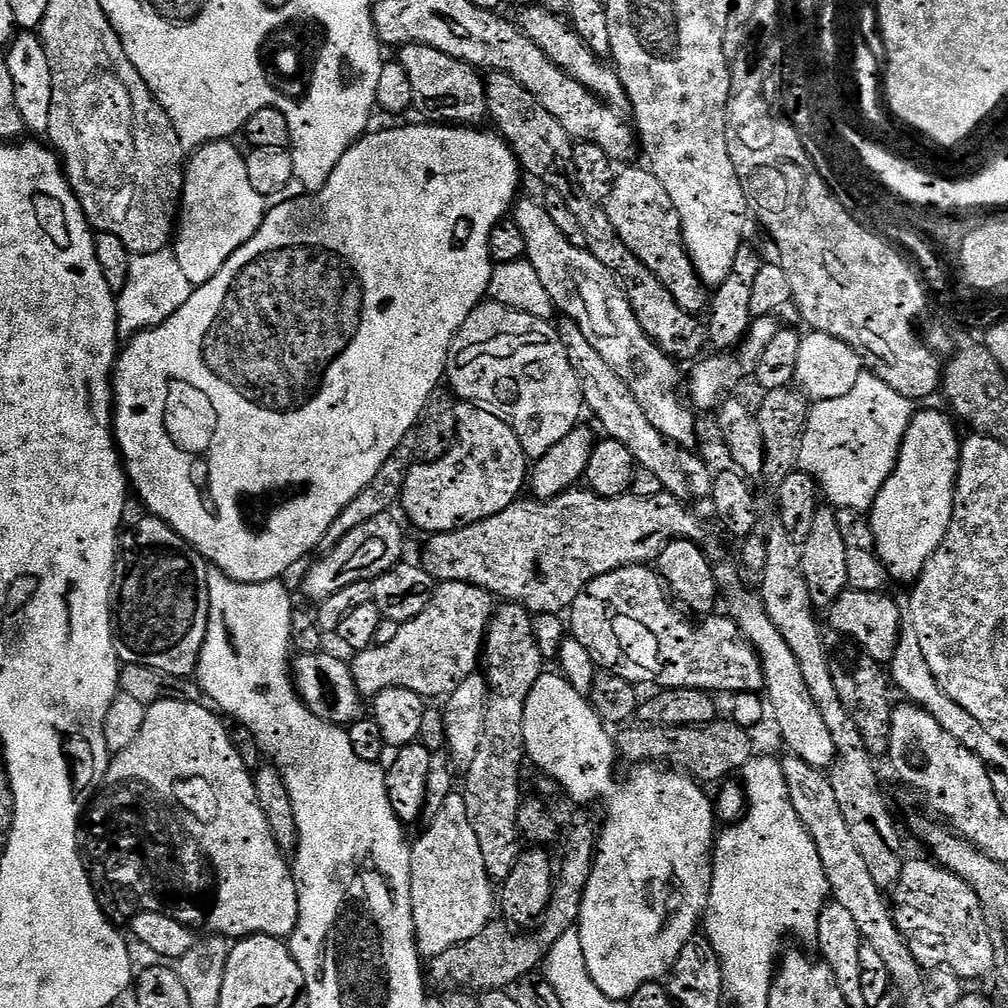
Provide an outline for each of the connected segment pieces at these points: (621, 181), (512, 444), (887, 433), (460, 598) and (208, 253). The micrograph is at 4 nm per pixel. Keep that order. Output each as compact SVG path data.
M625 167L617 175L606 205L610 222L626 247L661 280L662 286L669 288L674 302L686 312L700 314L704 307L704 311L709 307L710 296L705 285L701 284L692 258L684 246L680 216L672 199L664 193L660 179L647 167L634 167Z
M487 410L481 411L480 424L456 425L456 438L452 449L440 460L433 464L423 462L413 463L406 474L403 490L401 490L399 503L404 506L408 520L416 528L421 528L424 534L437 532L453 532L459 528L470 526L474 522L482 522L510 506L525 491L526 481L530 476L530 460L525 456L520 439L514 430L500 416Z
M862 374L854 390L850 390L850 394L842 394L842 398L819 401L811 409L808 425L802 434L797 469L800 472L804 471L805 477L813 476L824 487L833 509L853 508L855 511L867 513L876 500L876 495L880 493L882 486L896 469L896 460L900 457L904 435L912 422L913 415L913 401L902 397L897 390L892 390L875 374L869 376Z
M466 582L437 583L436 592L431 602L414 618L399 625L396 633L388 641L377 643L364 652L355 653L351 657L350 667L354 674L354 682L358 686L361 697L374 698L382 690L401 688L425 698L441 696L447 698L458 686L477 671L484 650L484 636L488 633L488 624L494 615L494 597L485 588L479 588Z
M226 139L203 144L186 160L174 255L178 266L182 266L182 274L186 274L193 286L210 282L224 263L258 231L266 215L265 197L250 186L245 153L240 153L232 143L231 139Z

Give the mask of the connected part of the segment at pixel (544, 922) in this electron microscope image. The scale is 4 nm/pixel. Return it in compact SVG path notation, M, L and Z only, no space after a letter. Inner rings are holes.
M580 810L580 813L573 818L573 828L568 832L568 841L564 844L564 861L558 864L558 875L555 877L555 884L552 887L552 897L549 905L546 906L543 916L531 929L530 934L516 934L520 936L508 936L509 925L504 922L489 922L474 938L470 938L465 944L454 946L442 954L431 957L429 966L426 968L426 976L429 981L437 984L440 990L463 989L471 990L476 994L483 994L500 989L508 990L523 980L524 976L535 973L545 963L548 951L558 942L558 938L569 935L577 927L580 919L580 907L582 898L586 894L586 882L590 882L590 870L596 857L596 841L598 839L598 820L591 816L591 811Z

